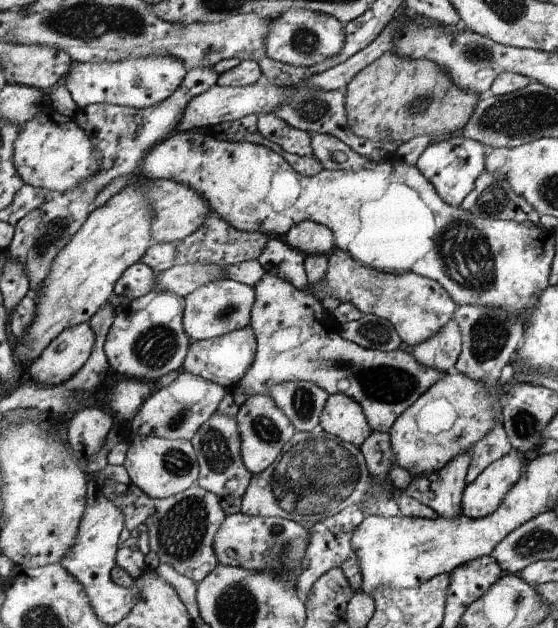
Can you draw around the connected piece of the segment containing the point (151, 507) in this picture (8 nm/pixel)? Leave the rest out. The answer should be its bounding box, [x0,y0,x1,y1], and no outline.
[101,483,229,583]

